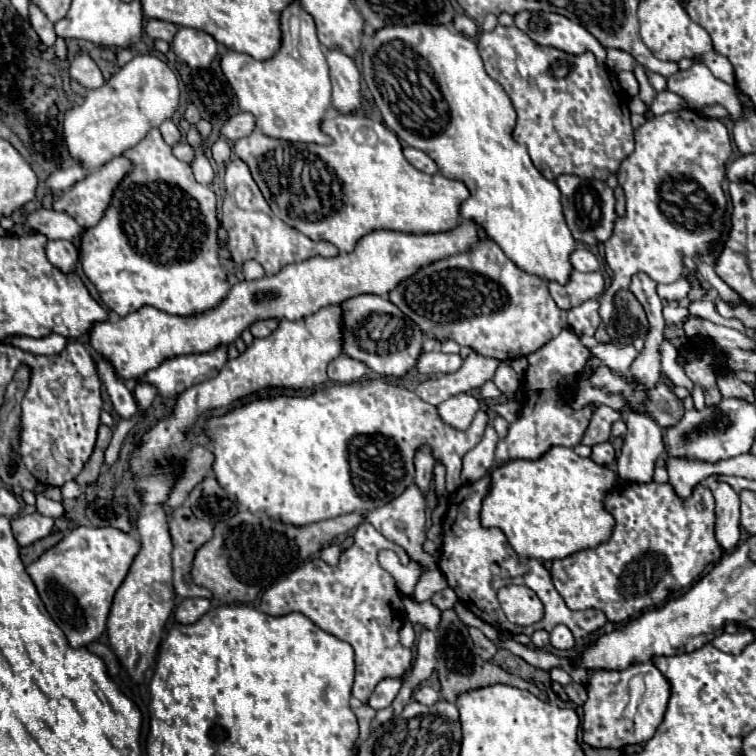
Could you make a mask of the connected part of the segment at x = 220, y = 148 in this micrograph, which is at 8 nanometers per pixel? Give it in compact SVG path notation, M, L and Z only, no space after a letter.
M217 139L217 141L213 143L213 147L211 147L211 155L213 155L213 159L215 159L219 165L223 165L223 163L227 163L229 157L231 157L231 147L227 145L225 139Z

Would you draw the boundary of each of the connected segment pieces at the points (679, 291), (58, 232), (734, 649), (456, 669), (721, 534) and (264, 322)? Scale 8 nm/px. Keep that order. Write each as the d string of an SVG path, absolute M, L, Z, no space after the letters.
M681 277L681 279L677 279L675 283L661 283L661 285L657 287L657 293L659 293L661 299L679 301L679 299L683 299L683 297L689 293L689 289L691 289L689 281L687 281L685 277Z
M39 209L29 215L29 225L49 239L73 239L83 231L71 215L55 209Z
M743 631L743 633L735 633L735 635L729 635L729 633L723 633L719 637L713 639L713 645L717 649L721 649L723 653L733 653L737 655L739 651L743 651L745 645L749 645L753 641L753 633L751 631Z
M447 609L441 613L441 623L439 623L439 651L441 655L437 657L437 673L439 673L439 683L441 683L441 693L443 699L455 703L455 699L463 693L463 691L475 691L479 687L489 687L495 683L503 683L503 685L511 685L511 687L519 687L525 691L531 691L537 695L537 687L505 669L501 669L495 663L483 661L479 659L479 655L473 649L473 641L465 629L465 625L461 623L461 619L455 615L453 609Z
M715 475L707 477L703 481L705 487L711 489L715 497L715 513L717 513L717 523L715 523L715 539L723 551L735 549L739 541L739 495L727 485L715 479Z
M261 319L261 321L255 321L249 329L253 333L253 337L267 337L271 331L275 331L279 325L277 319Z

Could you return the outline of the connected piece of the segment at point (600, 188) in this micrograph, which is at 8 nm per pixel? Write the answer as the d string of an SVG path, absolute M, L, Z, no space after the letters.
M563 175L555 179L559 191L561 191L561 205L563 205L563 215L567 221L567 227L573 235L575 241L585 243L585 245L597 245L607 239L611 239L615 231L615 219L619 219L615 211L615 197L613 189L597 179L579 179L575 175Z

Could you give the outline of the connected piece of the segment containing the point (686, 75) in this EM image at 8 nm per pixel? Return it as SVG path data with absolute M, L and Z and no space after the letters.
M693 63L689 69L671 75L667 79L667 89L683 97L689 109L693 111L701 111L711 105L721 105L729 111L729 117L733 121L743 115L743 105L739 103L735 89L719 81L703 63Z

